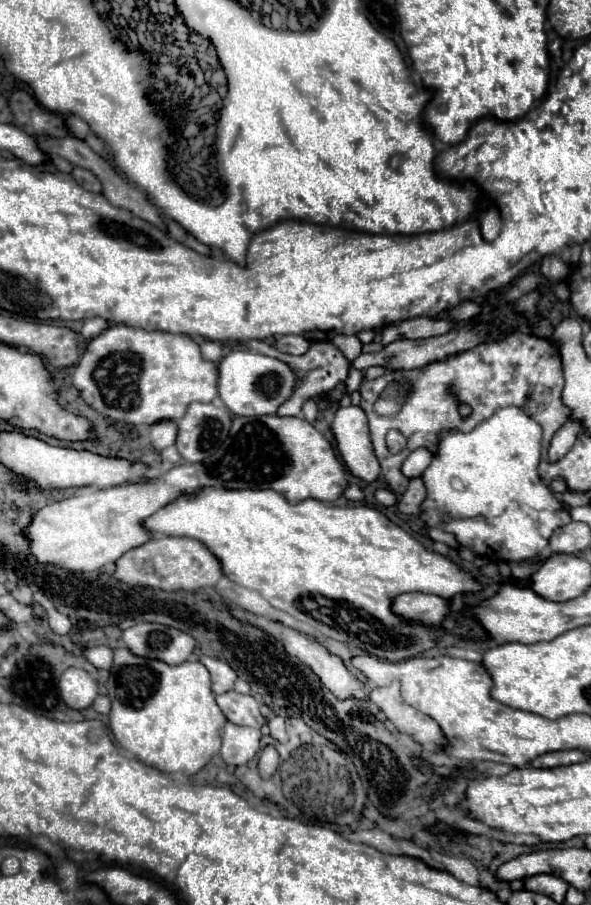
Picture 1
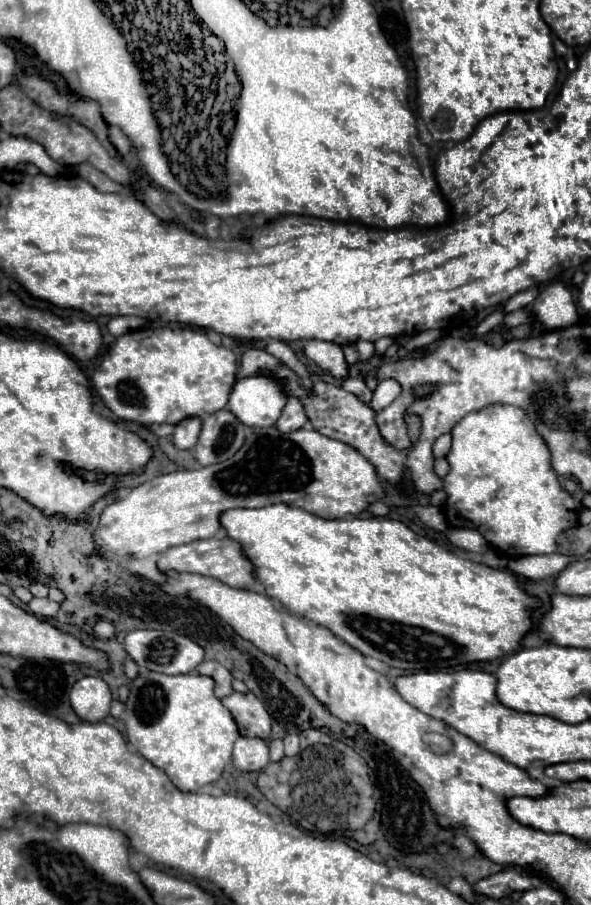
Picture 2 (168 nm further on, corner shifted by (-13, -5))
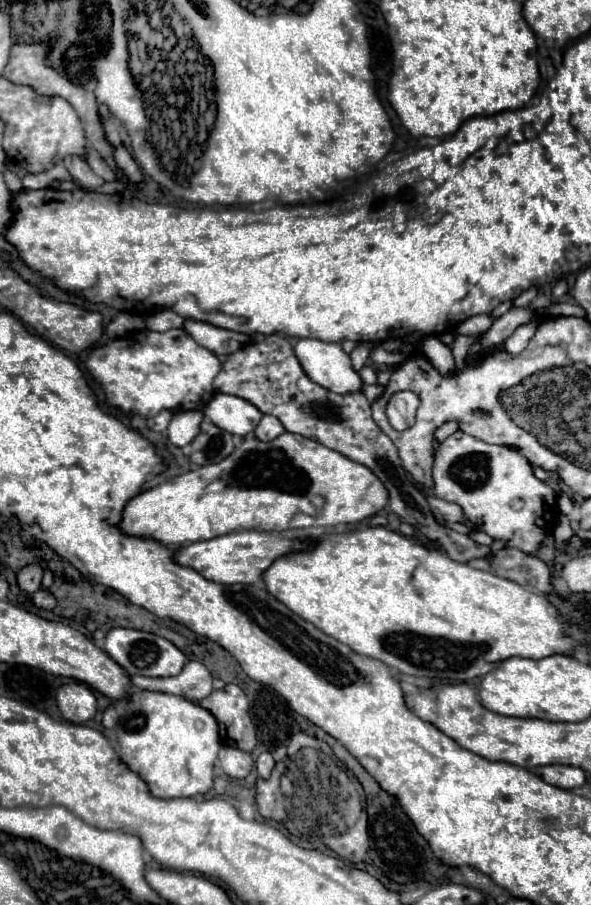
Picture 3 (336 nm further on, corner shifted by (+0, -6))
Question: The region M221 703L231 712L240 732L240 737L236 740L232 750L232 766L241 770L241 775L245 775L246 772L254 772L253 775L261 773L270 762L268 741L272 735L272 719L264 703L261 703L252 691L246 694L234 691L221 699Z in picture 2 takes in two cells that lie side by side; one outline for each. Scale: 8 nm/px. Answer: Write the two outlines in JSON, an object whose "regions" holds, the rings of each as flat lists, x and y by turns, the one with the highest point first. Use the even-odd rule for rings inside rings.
{"regions":[[[234,691,221,699,221,703,231,712,240,736,271,739,272,719,264,703,252,691,246,694]],[[240,736,232,750,232,766,241,770,240,774,254,772,253,775,261,771,270,762,270,751,268,741,261,738,249,738]]]}

